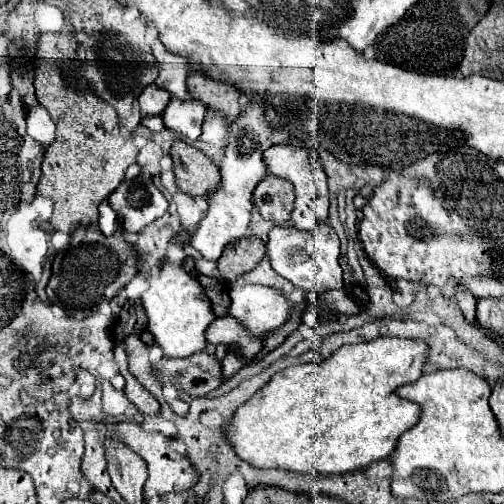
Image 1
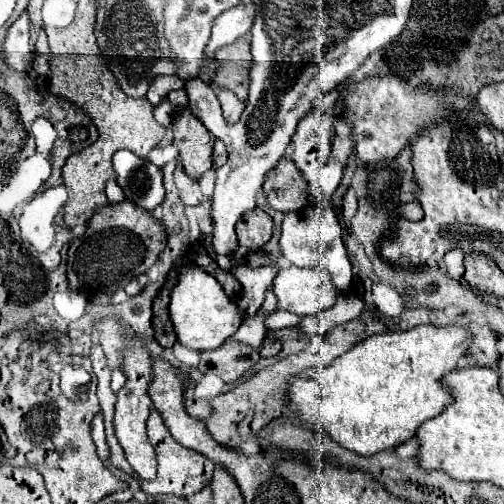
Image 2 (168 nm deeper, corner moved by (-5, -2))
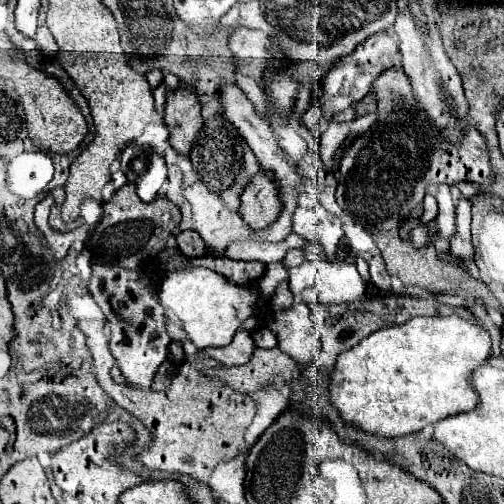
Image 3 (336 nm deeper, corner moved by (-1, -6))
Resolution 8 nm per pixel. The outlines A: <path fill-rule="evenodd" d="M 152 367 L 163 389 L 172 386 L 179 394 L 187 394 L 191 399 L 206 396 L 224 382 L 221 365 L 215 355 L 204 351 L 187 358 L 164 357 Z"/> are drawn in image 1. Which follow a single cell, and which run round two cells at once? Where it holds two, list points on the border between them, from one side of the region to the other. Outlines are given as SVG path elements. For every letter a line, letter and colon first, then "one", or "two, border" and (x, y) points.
A: one

